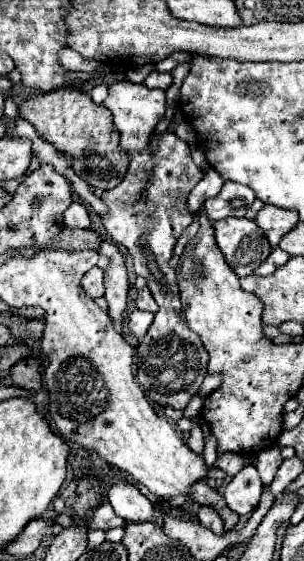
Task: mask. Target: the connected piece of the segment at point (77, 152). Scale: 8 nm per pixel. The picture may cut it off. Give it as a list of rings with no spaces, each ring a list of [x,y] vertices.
[[[58,88],[40,96],[26,98],[18,106],[18,112],[20,118],[36,128],[42,140],[72,156],[74,172],[92,188],[110,190],[126,176],[130,156],[118,144],[120,134],[112,124],[112,114],[106,106],[94,104],[86,92],[76,88]]]

